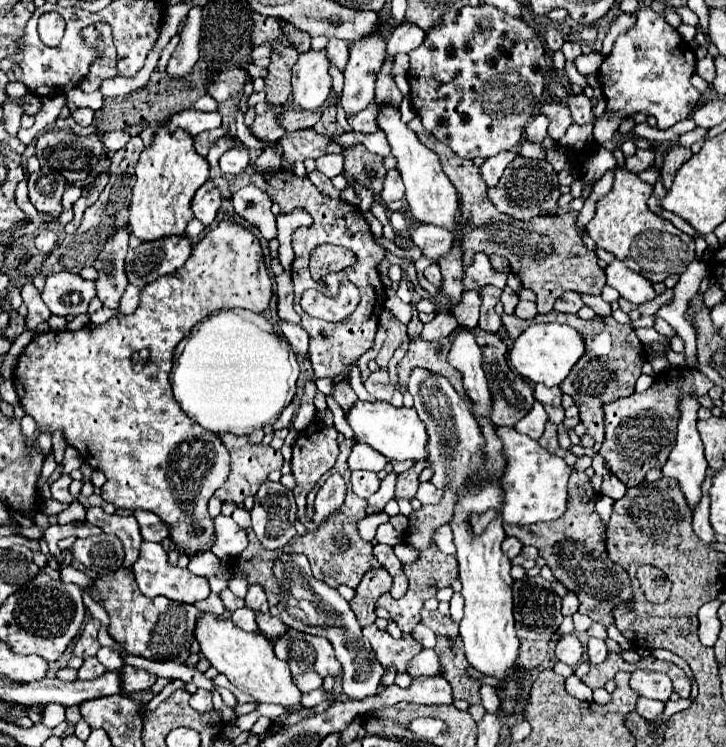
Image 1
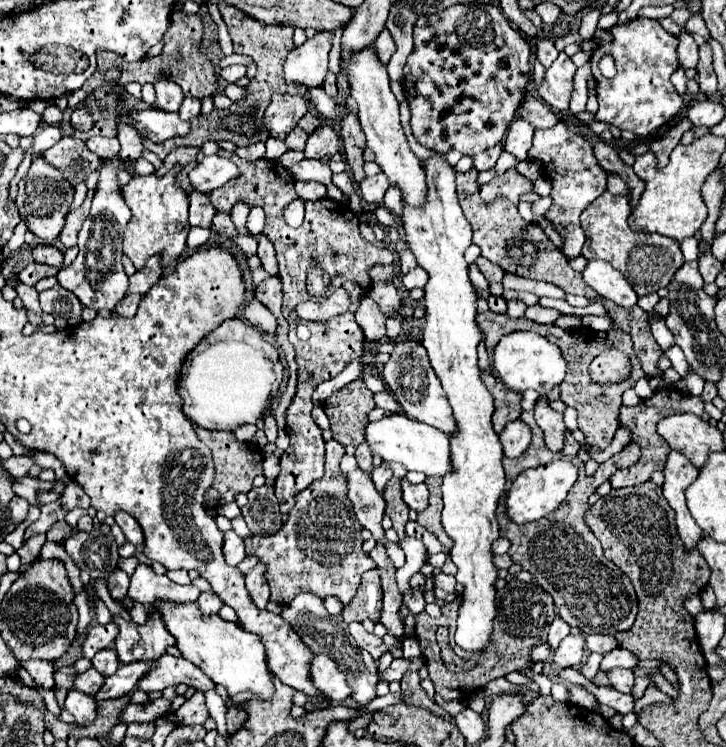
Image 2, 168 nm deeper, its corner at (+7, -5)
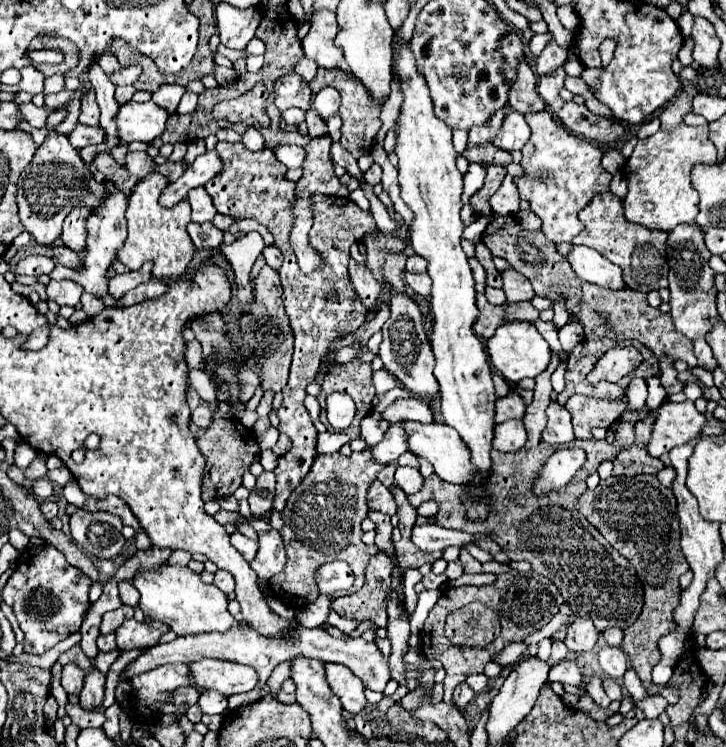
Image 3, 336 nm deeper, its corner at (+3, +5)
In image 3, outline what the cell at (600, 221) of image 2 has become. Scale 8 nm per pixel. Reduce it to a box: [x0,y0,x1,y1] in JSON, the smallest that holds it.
[574,192,668,292]

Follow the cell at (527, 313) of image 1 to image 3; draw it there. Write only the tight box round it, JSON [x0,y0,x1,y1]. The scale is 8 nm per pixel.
[502,268,534,302]

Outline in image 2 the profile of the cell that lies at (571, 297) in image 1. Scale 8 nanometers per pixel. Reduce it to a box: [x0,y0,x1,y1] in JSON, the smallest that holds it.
[524,304,560,324]

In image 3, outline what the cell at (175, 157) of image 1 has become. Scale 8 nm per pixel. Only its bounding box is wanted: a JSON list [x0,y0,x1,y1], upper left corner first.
[118,174,194,278]

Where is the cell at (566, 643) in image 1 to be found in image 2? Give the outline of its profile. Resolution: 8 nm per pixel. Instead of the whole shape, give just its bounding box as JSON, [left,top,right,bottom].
[554,634,586,668]

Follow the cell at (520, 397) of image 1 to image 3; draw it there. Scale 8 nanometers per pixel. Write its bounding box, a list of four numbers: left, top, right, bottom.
[494,390,526,424]

